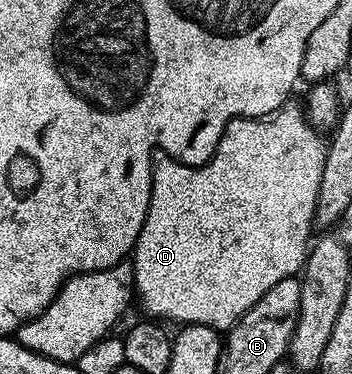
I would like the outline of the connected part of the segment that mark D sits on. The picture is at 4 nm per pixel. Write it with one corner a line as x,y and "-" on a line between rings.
286,102
273,114
267,114
261,118
230,120
213,158
206,164
197,166
184,164
180,160
175,160
173,156
165,154
153,157
148,214
144,218
144,226
136,238
132,253
134,291
137,299
142,299
143,306
154,315
151,317
161,318
163,321
179,320
179,325
182,326
207,324
210,328
229,330
237,324
238,319
245,312
252,310
252,306
256,306
256,302
260,302
260,298
264,298
264,294
268,294
268,290
272,290
272,286
276,286
276,282
284,282
284,278
289,276
297,277
303,271
307,253
312,245
310,231
316,228
320,180
324,174
324,162
326,161
327,145
318,136
321,135
311,126
305,111
299,105
297,108
294,102

